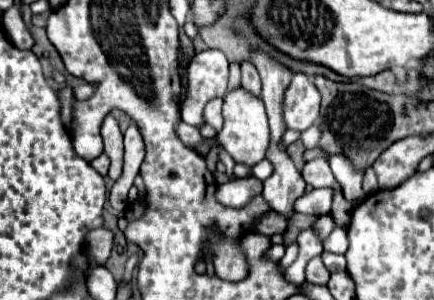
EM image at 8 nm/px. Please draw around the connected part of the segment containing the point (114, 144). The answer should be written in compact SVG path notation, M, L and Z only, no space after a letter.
M111 113L101 123L101 137L105 143L105 155L111 159L109 177L115 181L123 169L121 167L123 165L123 135L121 135L119 125Z

